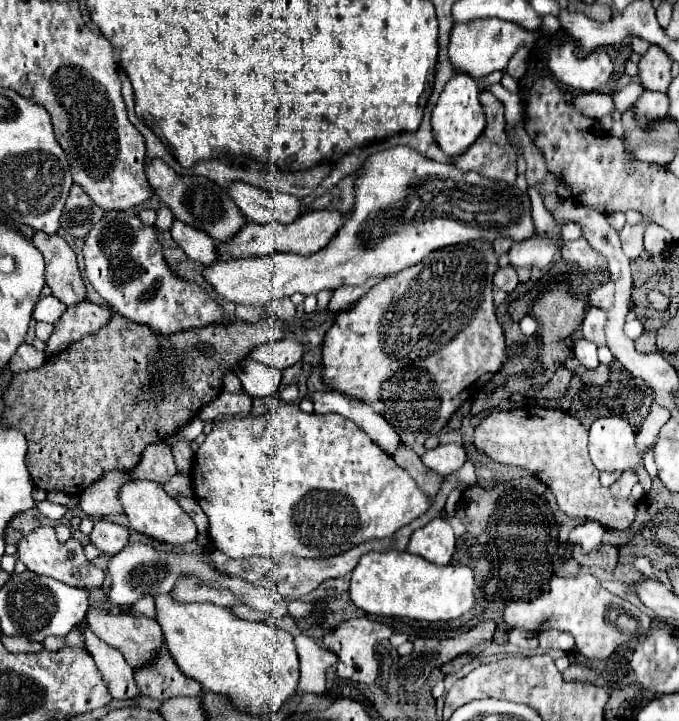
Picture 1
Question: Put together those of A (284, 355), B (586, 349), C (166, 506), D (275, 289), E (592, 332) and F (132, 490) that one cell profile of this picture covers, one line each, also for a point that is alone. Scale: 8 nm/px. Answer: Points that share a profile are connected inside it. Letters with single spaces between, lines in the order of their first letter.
A
B
C F
D
E

